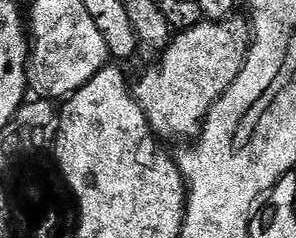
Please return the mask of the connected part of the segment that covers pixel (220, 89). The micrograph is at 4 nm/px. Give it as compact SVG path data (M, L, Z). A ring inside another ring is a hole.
M229 17L223 21L201 21L190 29L179 32L172 44L164 50L160 63L152 67L140 80L134 83L136 103L144 110L148 124L161 140L189 139L195 140L200 134L210 109L234 85L238 73L242 73L244 62L248 59L250 46L250 23L247 18Z

